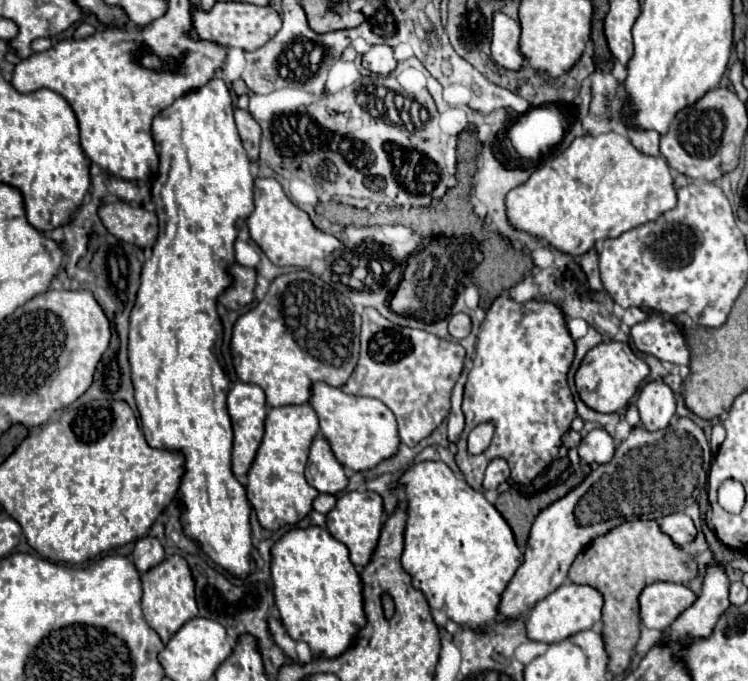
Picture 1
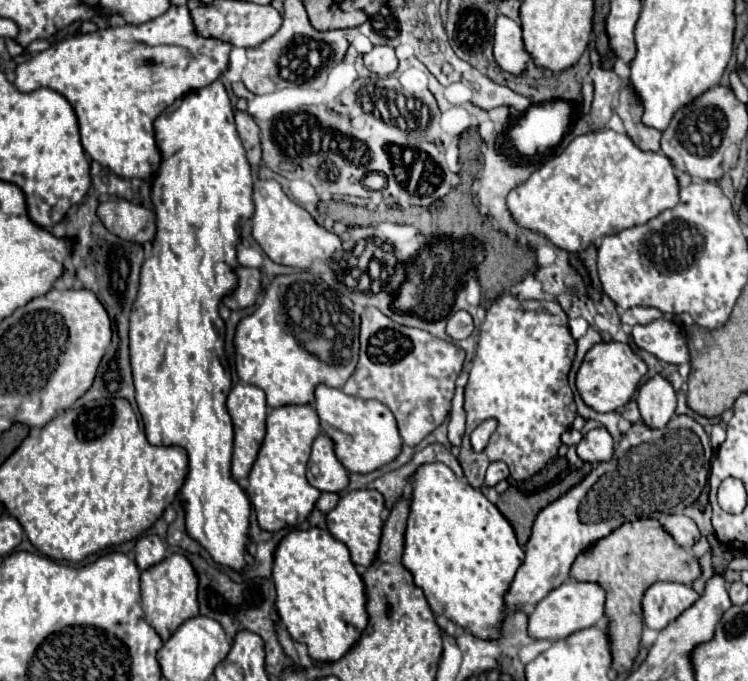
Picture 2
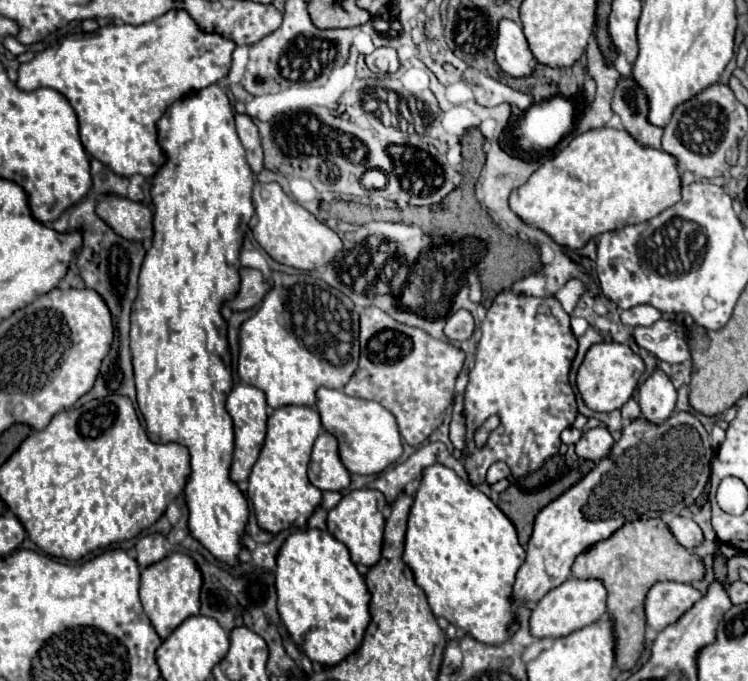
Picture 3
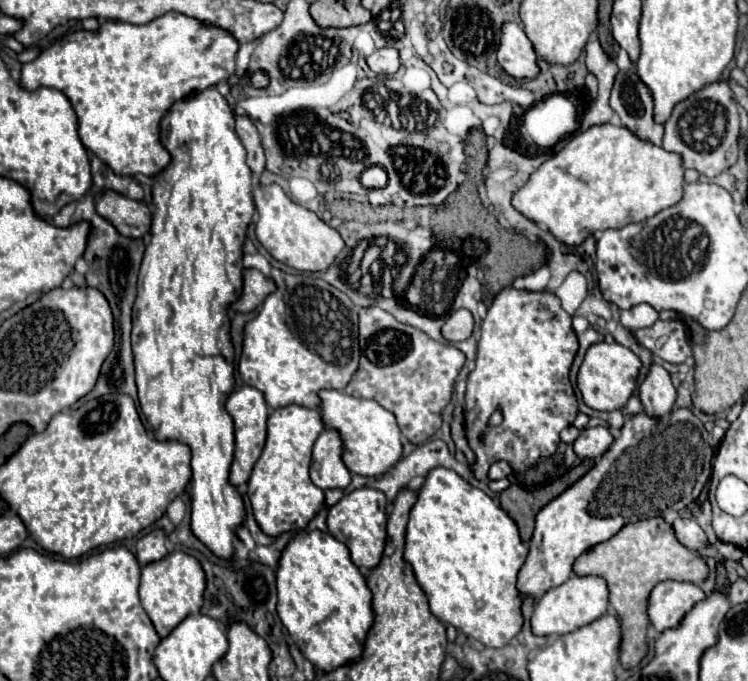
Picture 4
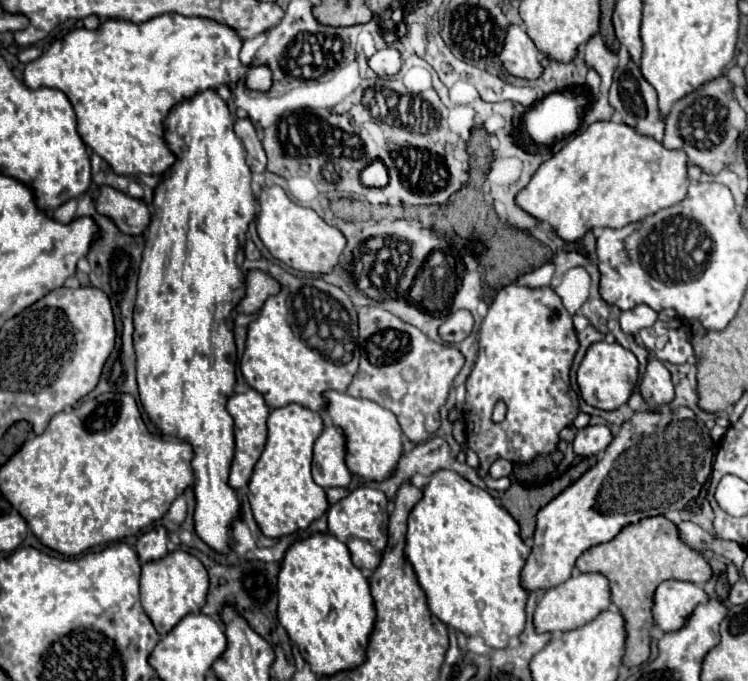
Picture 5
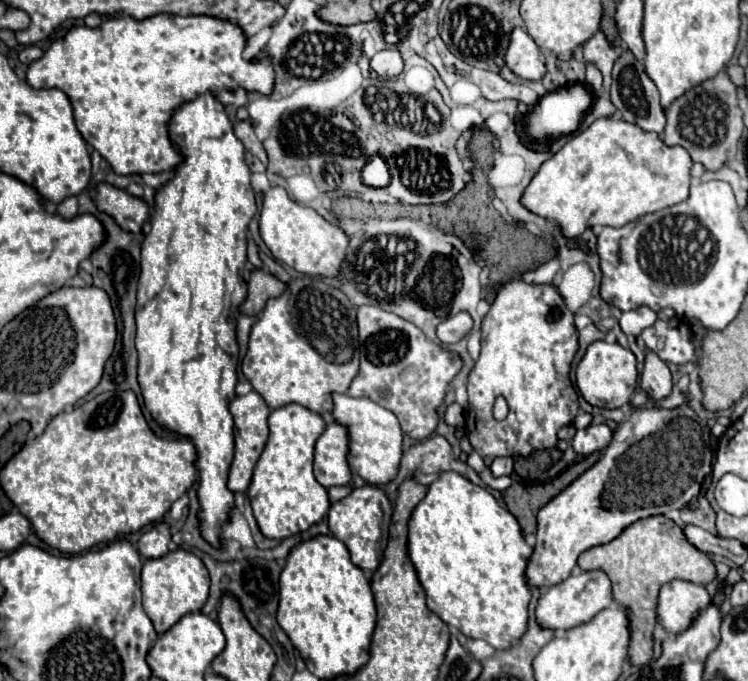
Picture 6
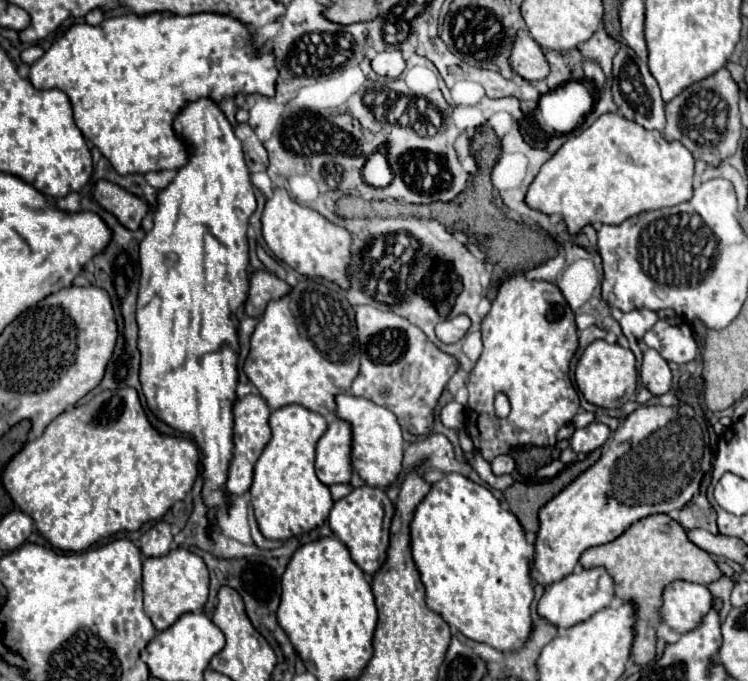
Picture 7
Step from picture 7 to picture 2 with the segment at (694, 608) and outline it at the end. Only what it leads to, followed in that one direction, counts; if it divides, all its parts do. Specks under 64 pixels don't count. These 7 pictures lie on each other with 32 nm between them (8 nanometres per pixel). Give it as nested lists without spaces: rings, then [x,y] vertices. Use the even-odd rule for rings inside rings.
[[[656,582],[646,590],[642,600],[644,624],[648,628],[662,630],[670,622],[674,622],[684,610],[688,610],[698,598],[700,594],[686,584]]]

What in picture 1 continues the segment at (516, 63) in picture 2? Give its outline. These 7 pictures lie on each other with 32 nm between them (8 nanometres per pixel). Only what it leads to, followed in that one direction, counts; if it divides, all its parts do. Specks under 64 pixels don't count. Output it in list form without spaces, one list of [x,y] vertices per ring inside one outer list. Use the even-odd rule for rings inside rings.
[[[502,12],[494,16],[492,58],[512,72],[518,72],[526,62],[526,56],[520,52],[520,24]]]

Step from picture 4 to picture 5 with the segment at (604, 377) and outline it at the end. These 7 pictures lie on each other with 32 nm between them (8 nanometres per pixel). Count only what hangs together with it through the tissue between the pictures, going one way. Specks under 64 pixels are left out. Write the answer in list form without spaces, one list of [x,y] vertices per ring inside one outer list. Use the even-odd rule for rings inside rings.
[[[594,342],[578,368],[578,388],[586,404],[600,410],[616,410],[628,402],[638,382],[638,360],[618,342]]]

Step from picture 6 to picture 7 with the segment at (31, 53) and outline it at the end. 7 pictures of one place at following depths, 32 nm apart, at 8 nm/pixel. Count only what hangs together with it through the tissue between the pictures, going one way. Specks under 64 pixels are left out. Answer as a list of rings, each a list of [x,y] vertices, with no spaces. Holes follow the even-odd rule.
[[[31,45],[21,52],[21,60],[31,65],[44,54],[44,50],[39,45]]]

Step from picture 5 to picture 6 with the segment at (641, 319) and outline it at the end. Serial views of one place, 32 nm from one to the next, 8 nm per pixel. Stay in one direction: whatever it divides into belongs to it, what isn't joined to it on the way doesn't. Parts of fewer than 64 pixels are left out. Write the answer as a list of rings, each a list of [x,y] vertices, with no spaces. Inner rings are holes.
[[[636,308],[630,312],[624,312],[620,318],[620,328],[626,336],[640,336],[642,330],[650,328],[658,320],[656,312],[650,308]]]

